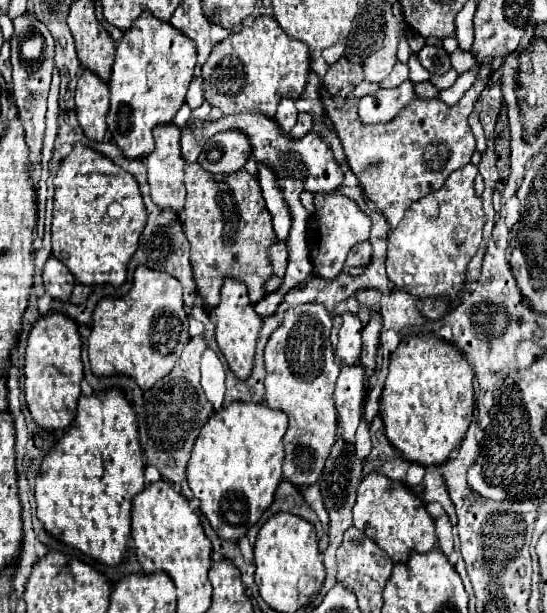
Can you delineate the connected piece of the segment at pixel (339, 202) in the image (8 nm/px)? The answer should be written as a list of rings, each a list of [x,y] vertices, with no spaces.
[[[333,192],[333,194],[327,194],[327,196],[317,194],[315,196],[315,208],[317,208],[317,212],[315,212],[315,216],[311,218],[311,224],[309,224],[309,230],[311,230],[309,254],[311,254],[311,262],[315,266],[317,276],[331,280],[343,270],[349,250],[355,244],[369,240],[371,218],[365,212],[361,212],[361,208],[353,200],[349,200],[347,196],[343,196],[339,192]]]

